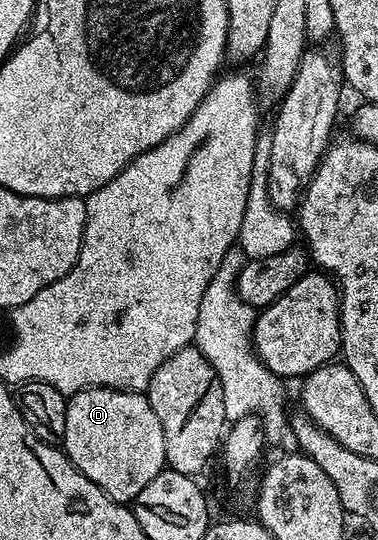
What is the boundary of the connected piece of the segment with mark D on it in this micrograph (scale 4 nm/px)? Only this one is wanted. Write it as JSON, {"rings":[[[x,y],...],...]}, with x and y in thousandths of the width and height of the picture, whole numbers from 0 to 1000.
{"rings":[[[225,720],[209,728],[183,730],[175,746],[175,767],[169,769],[169,806],[159,824],[180,852],[225,883],[243,887],[243,894],[254,894],[254,902],[265,902],[265,909],[283,913],[299,928],[352,931],[360,917],[370,917],[370,909],[381,909],[381,902],[392,902],[392,894],[402,894],[402,887],[413,887],[413,880],[423,880],[423,872],[442,867],[439,837],[434,835],[434,791],[423,791],[423,776],[413,776],[413,761],[402,761],[402,746],[389,739],[384,726],[376,724],[347,724],[341,720]]]}

